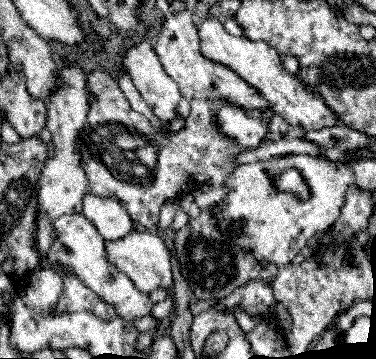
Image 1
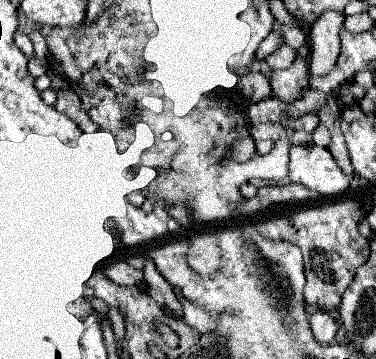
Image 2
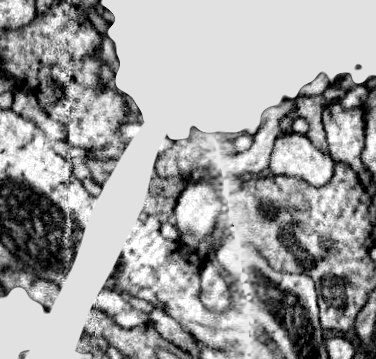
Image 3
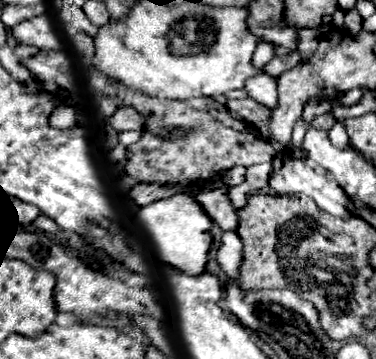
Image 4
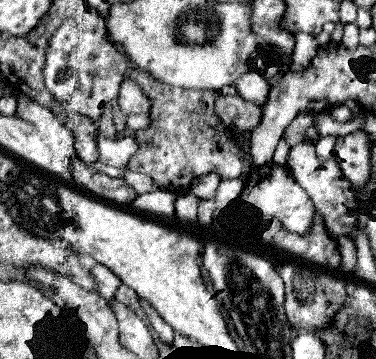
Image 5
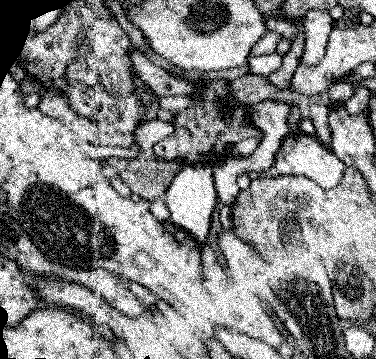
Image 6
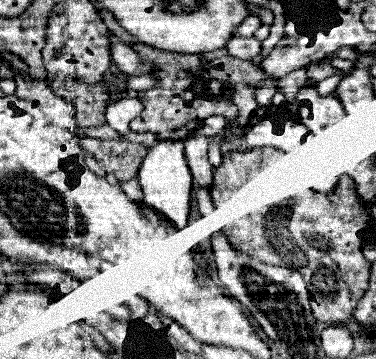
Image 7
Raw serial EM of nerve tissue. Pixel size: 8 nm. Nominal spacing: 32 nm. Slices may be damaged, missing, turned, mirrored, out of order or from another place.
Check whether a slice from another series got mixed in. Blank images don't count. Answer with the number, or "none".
1

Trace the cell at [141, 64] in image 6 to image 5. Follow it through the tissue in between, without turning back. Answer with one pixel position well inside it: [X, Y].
[131, 99]

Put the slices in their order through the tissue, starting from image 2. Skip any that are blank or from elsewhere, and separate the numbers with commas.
2, 3, 6, 7, 5, 4

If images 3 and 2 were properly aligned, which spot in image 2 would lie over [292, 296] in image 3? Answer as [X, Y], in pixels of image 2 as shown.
[276, 263]

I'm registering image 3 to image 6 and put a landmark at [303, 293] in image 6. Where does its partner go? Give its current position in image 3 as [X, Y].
[290, 303]

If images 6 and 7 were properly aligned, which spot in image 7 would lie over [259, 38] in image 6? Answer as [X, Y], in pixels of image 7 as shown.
[237, 23]

